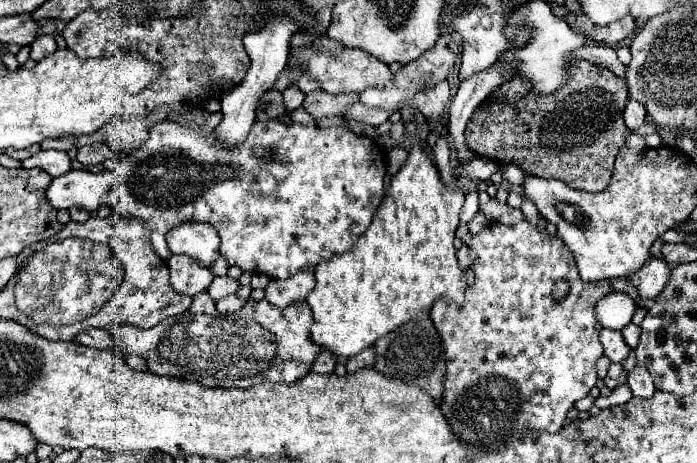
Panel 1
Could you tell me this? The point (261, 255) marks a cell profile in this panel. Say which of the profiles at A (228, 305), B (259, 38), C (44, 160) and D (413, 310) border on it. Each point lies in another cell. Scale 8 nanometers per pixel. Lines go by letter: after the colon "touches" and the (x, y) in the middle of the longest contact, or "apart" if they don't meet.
A: apart
B: touches (234, 146)
C: touches (62, 174)
D: touches (356, 240)

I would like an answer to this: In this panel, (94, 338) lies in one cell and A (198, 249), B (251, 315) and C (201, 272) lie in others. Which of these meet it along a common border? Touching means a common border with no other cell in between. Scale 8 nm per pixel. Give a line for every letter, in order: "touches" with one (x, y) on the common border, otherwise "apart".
A: apart
B: touches (113, 338)
C: apart

